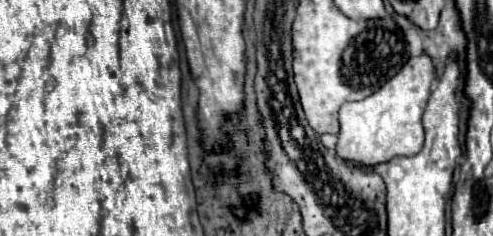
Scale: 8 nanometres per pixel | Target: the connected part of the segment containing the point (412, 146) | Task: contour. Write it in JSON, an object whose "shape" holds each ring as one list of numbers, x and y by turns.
{"shape":[[426,55,408,59,406,67,376,93,362,101,344,103,340,107,340,133,336,155,354,165,378,165,398,155,416,155,424,143,422,111,436,79,432,59]]}

